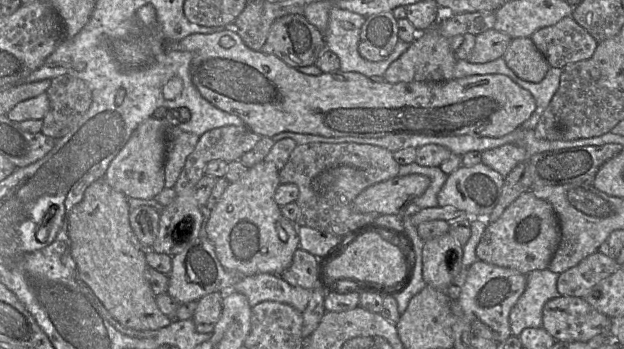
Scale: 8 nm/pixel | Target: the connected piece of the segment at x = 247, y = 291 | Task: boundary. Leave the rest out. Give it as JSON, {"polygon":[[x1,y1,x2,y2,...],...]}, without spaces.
{"polygon":[[259,273,242,278,233,285,233,291,242,293,251,307,263,301,288,304,300,312,306,309,312,290,294,286,279,275]]}

